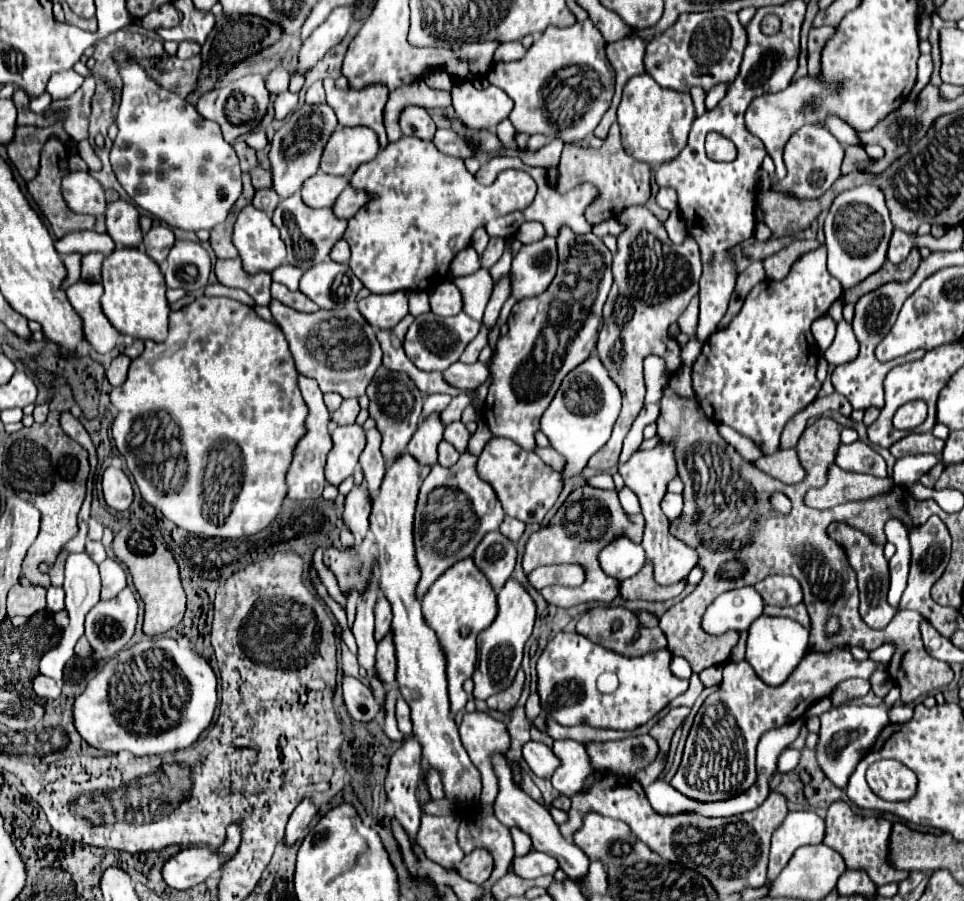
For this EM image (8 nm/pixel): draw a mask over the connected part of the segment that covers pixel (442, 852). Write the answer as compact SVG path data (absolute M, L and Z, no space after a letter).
M421 815L421 827L417 833L417 843L421 843L421 849L425 855L439 863L445 869L457 869L457 865L463 861L465 853L457 845L457 827L459 827L459 815Z

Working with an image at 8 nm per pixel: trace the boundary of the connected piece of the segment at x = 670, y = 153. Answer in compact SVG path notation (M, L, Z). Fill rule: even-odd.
M649 73L631 77L623 89L621 105L617 109L617 121L621 127L623 147L625 151L649 165L661 165L677 157L677 153L685 147L691 123L695 119L695 109L689 93L663 89L655 83Z

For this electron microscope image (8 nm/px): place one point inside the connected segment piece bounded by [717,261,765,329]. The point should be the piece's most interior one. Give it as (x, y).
(754, 273)

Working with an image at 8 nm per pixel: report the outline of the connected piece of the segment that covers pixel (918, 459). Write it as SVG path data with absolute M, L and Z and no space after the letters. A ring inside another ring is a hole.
M905 455L895 461L893 483L909 487L939 461L937 455Z

